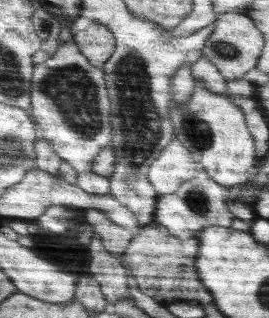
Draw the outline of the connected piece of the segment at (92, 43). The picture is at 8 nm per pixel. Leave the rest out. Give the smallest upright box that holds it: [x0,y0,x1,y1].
[72,23,115,67]

